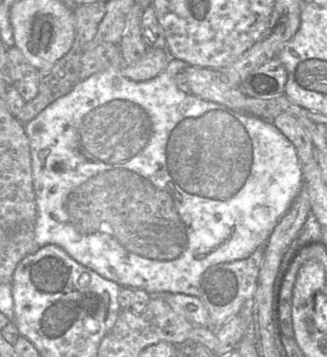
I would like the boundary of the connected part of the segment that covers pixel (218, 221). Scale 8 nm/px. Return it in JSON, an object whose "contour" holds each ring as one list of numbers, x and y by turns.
{"contour":[[172,59,159,75,144,82,134,82,121,75,119,67,110,67,78,83,68,94,56,99,24,124,29,139,36,202,35,250,48,244,59,246,80,264,122,287,141,289,149,294,169,292,198,297,202,276,208,268,248,258,262,249,301,190,302,166,297,150,270,120,237,112,178,90,175,76,187,66,181,60]]}

